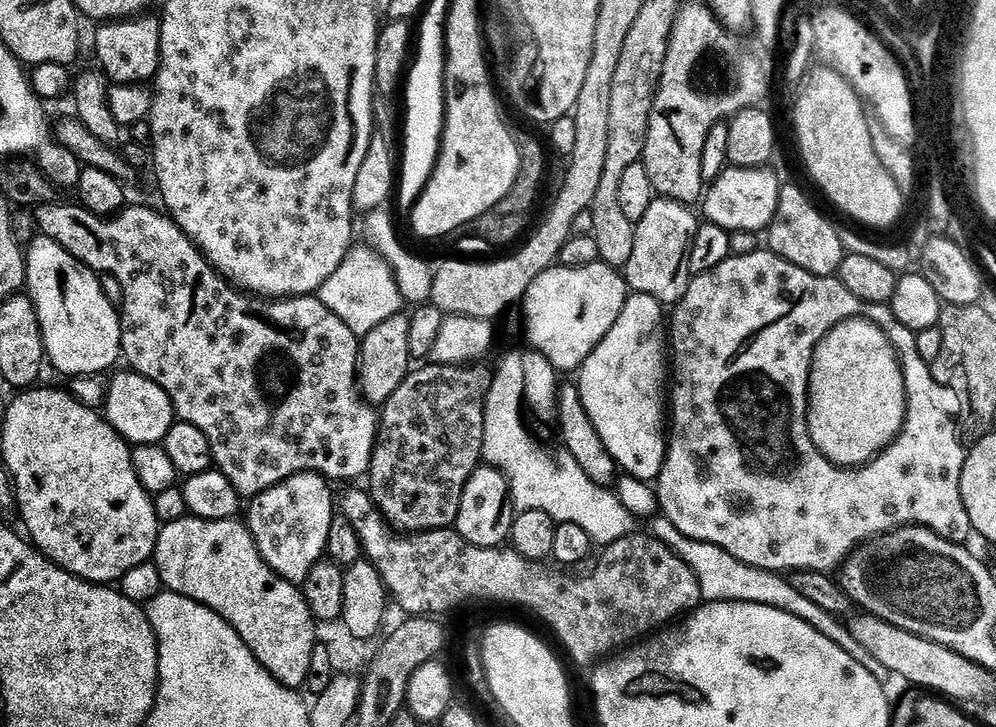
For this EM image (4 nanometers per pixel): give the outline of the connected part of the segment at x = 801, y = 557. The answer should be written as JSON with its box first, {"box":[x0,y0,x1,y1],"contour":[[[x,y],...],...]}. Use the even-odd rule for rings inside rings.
{"box":[654,250,972,574],"contour":[[[771,250],[764,252],[748,252],[745,256],[729,255],[721,264],[717,264],[699,274],[693,275],[687,281],[684,294],[675,301],[673,312],[670,312],[670,372],[678,372],[680,378],[686,380],[696,380],[696,386],[682,386],[686,388],[688,394],[696,394],[700,398],[702,408],[704,408],[704,418],[710,424],[710,438],[712,438],[712,448],[716,448],[710,466],[706,462],[698,462],[698,470],[694,470],[692,476],[686,476],[680,482],[674,480],[661,480],[664,488],[654,488],[658,506],[666,506],[666,511],[662,514],[670,514],[669,522],[683,534],[689,536],[691,540],[701,540],[707,544],[718,546],[726,550],[734,558],[746,562],[755,568],[761,568],[767,572],[777,574],[791,574],[793,572],[827,572],[835,573],[843,565],[844,561],[868,541],[884,535],[895,528],[905,527],[926,527],[940,537],[946,537],[956,543],[965,543],[967,536],[972,532],[972,523],[966,514],[966,508],[960,497],[961,470],[964,468],[964,458],[966,455],[965,445],[962,446],[958,436],[958,426],[954,416],[958,415],[962,406],[963,397],[952,388],[935,384],[931,380],[932,374],[927,364],[920,358],[920,352],[916,348],[915,335],[909,333],[907,329],[900,325],[893,325],[889,329],[890,340],[897,347],[900,355],[901,365],[908,369],[914,365],[914,390],[912,386],[912,398],[919,402],[915,412],[909,415],[906,422],[906,434],[909,434],[908,441],[905,437],[894,440],[888,448],[878,454],[874,459],[865,465],[855,468],[837,467],[832,464],[827,457],[820,455],[812,444],[811,436],[806,431],[806,417],[808,414],[808,376],[811,374],[812,355],[820,340],[838,323],[852,317],[863,317],[866,312],[866,305],[850,290],[842,286],[842,282],[836,276],[815,276],[798,266],[794,266],[790,261],[782,259]],[[788,456],[800,456],[793,466],[792,472],[788,472]]]}

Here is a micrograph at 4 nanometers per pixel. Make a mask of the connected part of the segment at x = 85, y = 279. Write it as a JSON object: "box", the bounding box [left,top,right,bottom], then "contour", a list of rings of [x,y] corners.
{"box":[24,235,122,378],"contour":[[[42,235],[35,237],[36,241],[26,248],[26,263],[24,278],[26,281],[26,295],[35,303],[40,338],[44,342],[44,356],[60,372],[65,372],[69,378],[92,378],[104,372],[122,356],[120,334],[122,320],[118,315],[118,308],[108,301],[104,288],[100,285],[101,277],[87,264],[81,264],[58,242]]]}

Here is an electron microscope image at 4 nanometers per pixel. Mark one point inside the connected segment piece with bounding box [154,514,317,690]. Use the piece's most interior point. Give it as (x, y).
(215, 562)

